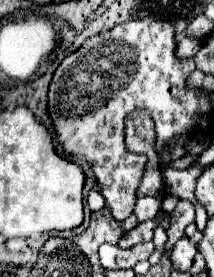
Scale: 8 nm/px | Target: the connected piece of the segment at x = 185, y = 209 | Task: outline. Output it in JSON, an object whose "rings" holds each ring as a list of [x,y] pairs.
{"rings":[[[180,200],[174,212],[170,214],[170,228],[168,228],[170,246],[168,248],[172,248],[184,236],[184,228],[192,222],[194,222],[194,204],[190,200]]]}

